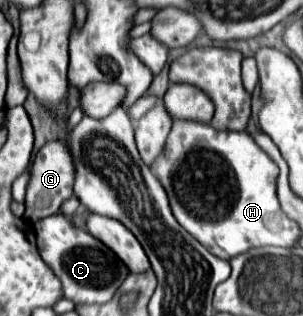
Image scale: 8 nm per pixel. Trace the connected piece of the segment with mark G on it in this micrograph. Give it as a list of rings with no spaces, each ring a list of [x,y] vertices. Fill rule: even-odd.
[[[51,141],[39,149],[29,169],[29,183],[25,195],[25,219],[35,223],[37,219],[55,215],[65,199],[73,195],[73,159],[65,141]]]

